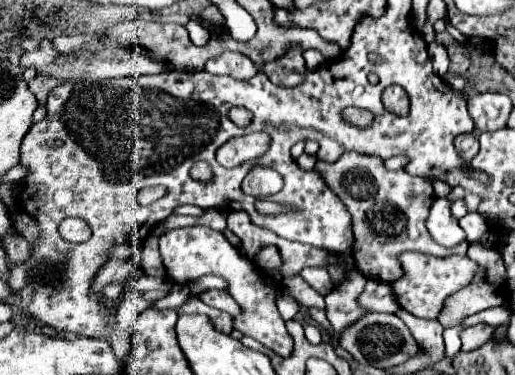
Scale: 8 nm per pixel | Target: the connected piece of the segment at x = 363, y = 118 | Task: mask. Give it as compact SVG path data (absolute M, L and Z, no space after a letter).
M346 108L342 114L348 122L352 122L356 126L368 126L372 122L372 114L366 110L360 110L360 108Z

